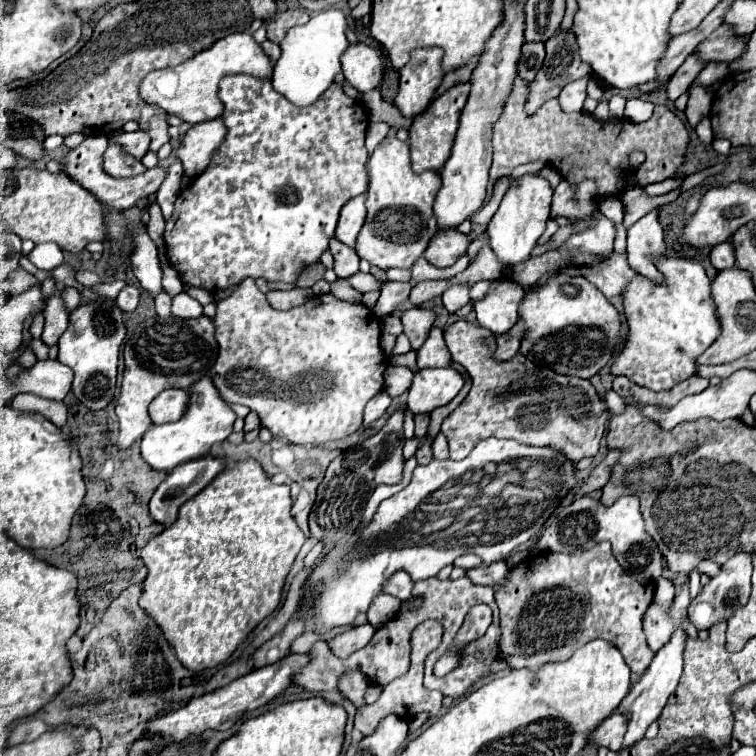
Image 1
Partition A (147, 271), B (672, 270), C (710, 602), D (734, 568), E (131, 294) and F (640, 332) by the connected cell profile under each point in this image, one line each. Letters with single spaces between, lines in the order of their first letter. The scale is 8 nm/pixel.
A
B F
C D
E

